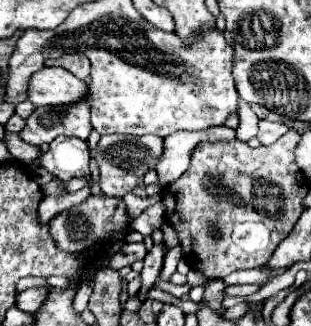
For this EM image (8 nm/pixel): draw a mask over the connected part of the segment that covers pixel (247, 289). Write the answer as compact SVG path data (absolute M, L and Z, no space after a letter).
M252 284L252 286L228 286L224 296L250 296L254 292L258 292L262 288L262 284Z

